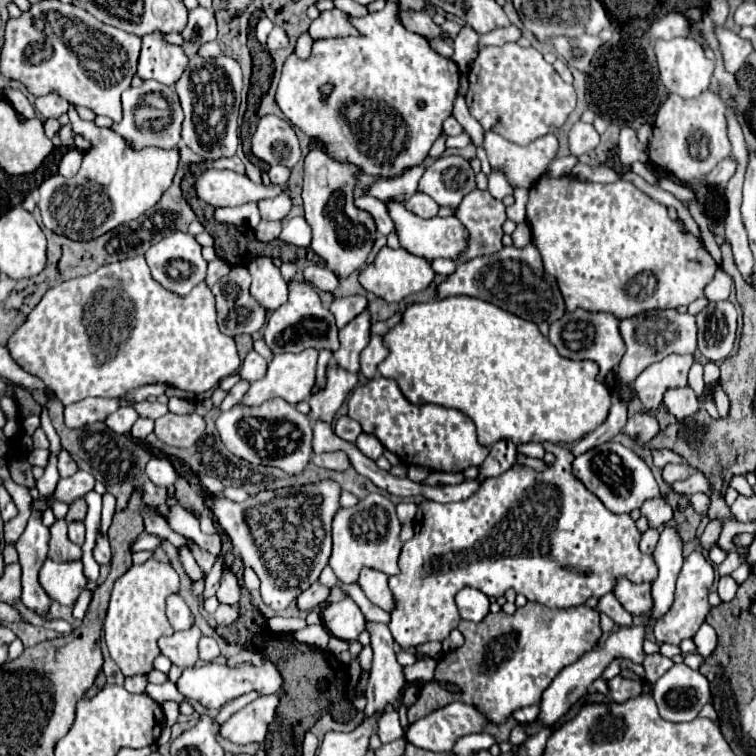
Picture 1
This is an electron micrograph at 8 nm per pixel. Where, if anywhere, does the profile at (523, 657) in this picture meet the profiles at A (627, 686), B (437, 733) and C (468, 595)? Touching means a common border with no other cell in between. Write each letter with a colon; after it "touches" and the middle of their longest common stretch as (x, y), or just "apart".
A: apart
B: touches (449, 704)
C: touches (475, 622)

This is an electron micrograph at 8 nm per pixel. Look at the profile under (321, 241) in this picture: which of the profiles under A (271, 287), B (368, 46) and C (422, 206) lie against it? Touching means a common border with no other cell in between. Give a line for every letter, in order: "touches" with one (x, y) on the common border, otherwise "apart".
A: apart
B: touches (334, 159)
C: apart

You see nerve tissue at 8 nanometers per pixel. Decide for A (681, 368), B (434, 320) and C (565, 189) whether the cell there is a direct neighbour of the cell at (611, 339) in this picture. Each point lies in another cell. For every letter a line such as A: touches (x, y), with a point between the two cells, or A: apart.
A: apart
B: touches (576, 358)
C: touches (594, 312)

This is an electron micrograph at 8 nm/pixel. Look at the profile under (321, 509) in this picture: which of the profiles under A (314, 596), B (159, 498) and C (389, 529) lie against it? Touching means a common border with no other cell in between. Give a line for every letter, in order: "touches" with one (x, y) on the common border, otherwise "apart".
A: touches (304, 590)
B: apart
C: touches (331, 535)

